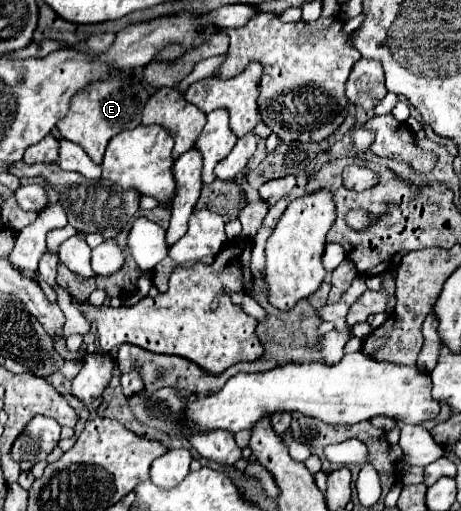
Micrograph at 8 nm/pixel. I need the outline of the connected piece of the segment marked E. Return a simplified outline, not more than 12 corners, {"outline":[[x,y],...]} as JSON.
{"outline":[[134,75],[90,83],[56,129],[100,165],[140,125],[150,93]]}

